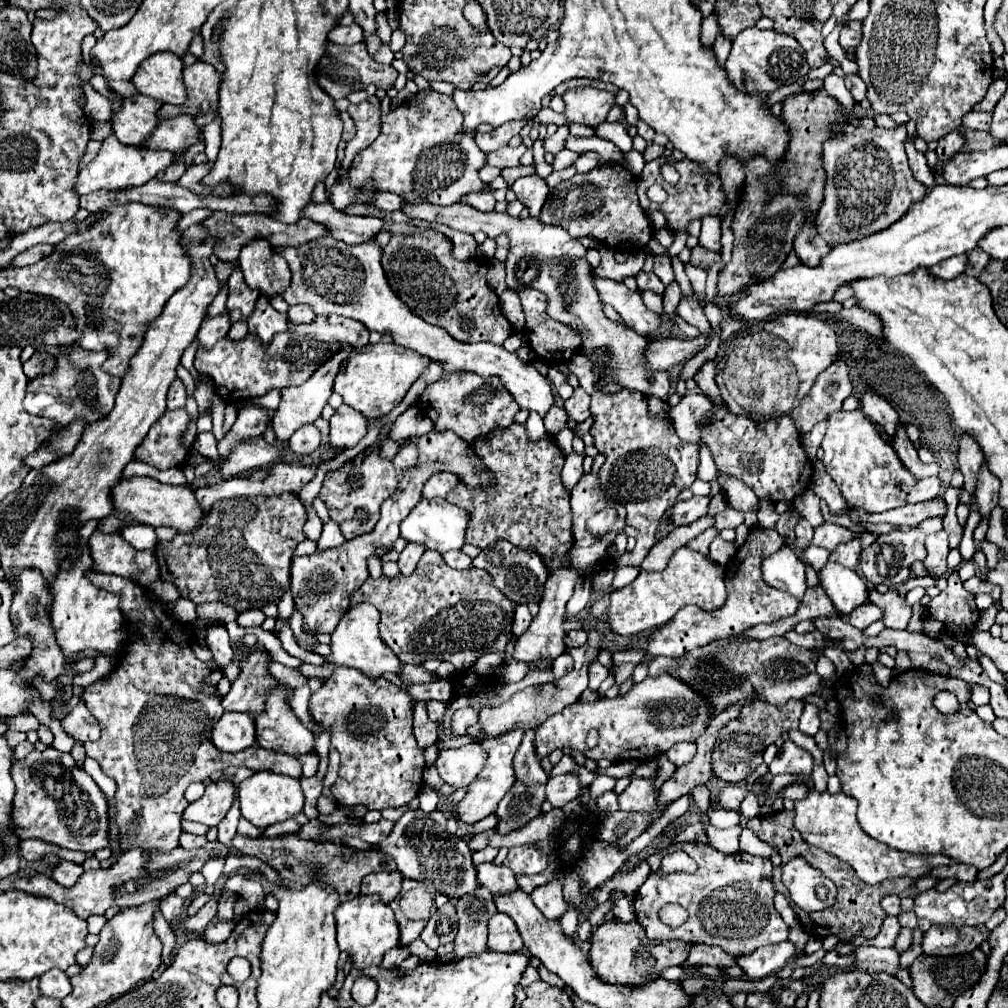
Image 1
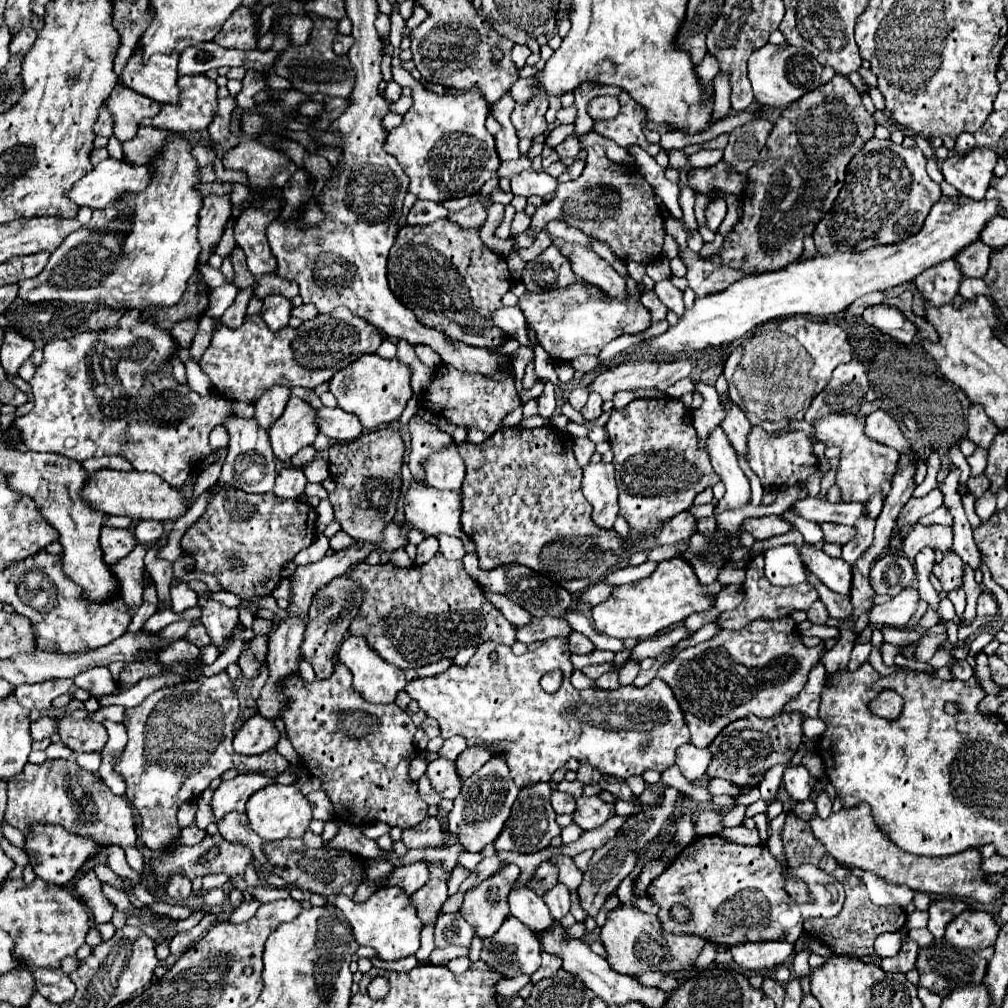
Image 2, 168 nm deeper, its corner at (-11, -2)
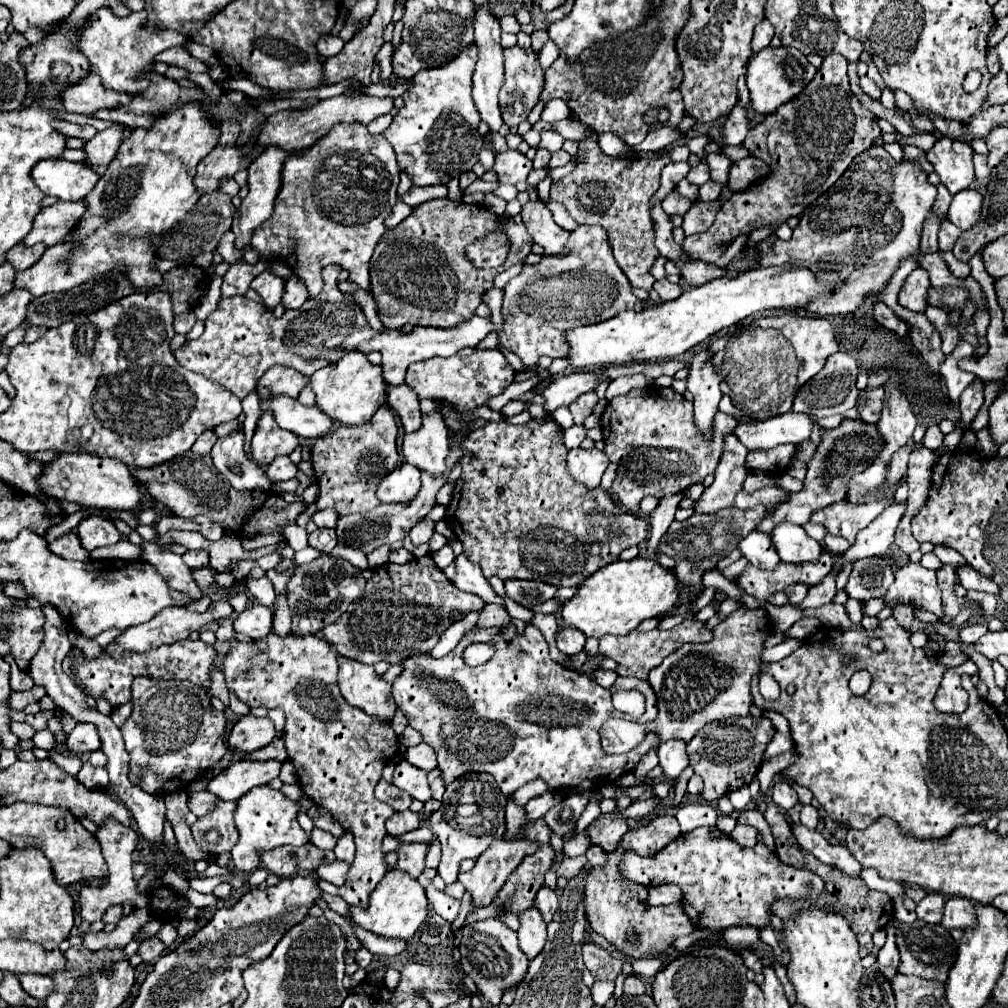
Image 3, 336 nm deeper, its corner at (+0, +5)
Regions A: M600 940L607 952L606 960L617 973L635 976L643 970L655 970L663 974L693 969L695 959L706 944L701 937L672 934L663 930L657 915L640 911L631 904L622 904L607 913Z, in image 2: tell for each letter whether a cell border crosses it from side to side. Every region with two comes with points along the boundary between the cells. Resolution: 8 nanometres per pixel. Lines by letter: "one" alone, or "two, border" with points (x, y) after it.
A: one

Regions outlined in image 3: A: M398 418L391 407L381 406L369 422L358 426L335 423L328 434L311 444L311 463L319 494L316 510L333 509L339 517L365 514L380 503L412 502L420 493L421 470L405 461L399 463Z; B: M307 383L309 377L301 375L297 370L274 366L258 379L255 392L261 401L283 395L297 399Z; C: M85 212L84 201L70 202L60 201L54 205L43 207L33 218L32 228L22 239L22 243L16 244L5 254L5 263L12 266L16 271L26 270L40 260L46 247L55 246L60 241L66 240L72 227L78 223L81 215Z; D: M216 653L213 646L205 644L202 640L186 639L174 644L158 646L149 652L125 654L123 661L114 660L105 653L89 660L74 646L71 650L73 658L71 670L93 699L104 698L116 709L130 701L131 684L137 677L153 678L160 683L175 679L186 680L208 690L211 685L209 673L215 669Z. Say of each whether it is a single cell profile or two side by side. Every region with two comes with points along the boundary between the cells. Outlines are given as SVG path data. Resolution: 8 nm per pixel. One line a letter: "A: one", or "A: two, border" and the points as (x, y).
A: two, border (399, 463), (377, 486), (376, 495), (380, 502)
B: one
C: two, border (20, 244), (28, 246), (40, 243), (47, 246)
D: one

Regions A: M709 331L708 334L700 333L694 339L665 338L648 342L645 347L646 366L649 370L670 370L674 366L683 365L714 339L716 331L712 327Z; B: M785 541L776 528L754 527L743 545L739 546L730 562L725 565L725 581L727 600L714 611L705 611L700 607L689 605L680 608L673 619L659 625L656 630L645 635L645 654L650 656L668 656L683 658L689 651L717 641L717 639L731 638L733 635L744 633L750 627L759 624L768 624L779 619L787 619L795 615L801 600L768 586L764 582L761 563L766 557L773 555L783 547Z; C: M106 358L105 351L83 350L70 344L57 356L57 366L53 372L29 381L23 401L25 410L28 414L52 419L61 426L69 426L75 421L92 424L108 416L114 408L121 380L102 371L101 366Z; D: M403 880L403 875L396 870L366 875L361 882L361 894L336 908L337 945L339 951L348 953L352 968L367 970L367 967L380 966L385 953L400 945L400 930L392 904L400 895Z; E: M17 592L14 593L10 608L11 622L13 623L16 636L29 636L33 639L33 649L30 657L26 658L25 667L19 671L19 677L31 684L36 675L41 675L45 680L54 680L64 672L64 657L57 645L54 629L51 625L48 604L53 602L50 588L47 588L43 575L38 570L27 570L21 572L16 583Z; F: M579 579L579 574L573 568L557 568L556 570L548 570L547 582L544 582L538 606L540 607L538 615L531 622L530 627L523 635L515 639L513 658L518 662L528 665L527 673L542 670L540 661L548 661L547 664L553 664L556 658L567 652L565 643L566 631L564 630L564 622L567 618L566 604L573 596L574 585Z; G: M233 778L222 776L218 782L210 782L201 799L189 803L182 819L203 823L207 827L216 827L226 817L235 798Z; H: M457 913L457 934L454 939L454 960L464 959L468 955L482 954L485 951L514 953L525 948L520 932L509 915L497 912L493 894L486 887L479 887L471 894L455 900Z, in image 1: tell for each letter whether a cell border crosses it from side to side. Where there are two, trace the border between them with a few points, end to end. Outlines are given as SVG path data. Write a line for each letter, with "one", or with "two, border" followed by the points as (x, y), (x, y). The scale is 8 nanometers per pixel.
A: one
B: one
C: one
D: two, border (361, 894), (376, 893), (383, 902), (391, 905)
E: one
F: one
G: one
H: two, border (496, 911), (487, 922), (488, 934), (486, 941), (489, 949)

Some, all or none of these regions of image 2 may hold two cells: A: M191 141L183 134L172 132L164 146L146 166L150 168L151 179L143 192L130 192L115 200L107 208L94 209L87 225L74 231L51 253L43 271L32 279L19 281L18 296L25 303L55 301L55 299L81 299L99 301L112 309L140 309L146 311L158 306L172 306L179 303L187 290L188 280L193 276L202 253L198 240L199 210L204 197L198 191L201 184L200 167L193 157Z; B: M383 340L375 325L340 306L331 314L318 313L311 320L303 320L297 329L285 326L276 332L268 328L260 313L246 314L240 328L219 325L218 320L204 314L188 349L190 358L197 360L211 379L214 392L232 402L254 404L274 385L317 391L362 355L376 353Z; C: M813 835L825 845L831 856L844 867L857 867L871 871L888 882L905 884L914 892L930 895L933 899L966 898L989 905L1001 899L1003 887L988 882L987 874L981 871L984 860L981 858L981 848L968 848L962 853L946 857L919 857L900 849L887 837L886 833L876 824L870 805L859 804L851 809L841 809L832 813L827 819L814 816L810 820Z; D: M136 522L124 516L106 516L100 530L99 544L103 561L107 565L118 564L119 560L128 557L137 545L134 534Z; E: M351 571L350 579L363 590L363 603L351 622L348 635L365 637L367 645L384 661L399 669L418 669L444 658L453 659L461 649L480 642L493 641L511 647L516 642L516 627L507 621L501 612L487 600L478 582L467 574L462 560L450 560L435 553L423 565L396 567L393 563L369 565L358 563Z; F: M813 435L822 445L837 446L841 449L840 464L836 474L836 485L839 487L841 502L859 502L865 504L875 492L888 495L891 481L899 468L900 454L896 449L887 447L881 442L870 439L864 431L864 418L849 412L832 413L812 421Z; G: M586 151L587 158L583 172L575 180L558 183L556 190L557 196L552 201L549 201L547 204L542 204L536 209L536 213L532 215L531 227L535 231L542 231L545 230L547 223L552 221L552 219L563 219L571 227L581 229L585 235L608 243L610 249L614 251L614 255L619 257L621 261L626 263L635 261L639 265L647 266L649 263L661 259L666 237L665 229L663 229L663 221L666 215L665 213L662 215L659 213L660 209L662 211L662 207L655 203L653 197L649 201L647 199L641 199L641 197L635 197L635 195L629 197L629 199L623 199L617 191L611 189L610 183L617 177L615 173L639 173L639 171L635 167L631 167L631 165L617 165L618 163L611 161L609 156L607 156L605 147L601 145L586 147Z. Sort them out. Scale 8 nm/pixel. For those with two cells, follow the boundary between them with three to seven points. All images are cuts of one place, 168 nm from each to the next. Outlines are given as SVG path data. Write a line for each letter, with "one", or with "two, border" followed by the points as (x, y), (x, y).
A: one
B: two, border (218, 324), (210, 342), (198, 360)
C: one
D: two, border (103, 524), (118, 527), (132, 529)
E: one
F: one
G: one

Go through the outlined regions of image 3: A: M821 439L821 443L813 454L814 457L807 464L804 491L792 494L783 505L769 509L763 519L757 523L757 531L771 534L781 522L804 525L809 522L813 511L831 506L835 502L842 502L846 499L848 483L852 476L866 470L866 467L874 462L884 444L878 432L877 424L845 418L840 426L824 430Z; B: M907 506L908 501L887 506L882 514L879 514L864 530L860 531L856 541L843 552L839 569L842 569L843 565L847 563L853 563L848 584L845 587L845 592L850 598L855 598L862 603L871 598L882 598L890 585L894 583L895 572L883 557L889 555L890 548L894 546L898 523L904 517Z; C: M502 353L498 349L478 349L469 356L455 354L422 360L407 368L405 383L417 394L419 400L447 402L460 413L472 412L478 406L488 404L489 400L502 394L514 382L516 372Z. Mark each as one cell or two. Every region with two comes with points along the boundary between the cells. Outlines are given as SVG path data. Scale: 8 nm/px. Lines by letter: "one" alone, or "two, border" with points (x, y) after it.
A: one
B: two, border (883, 556), (872, 555), (870, 557), (862, 557), (853, 563)
C: one

